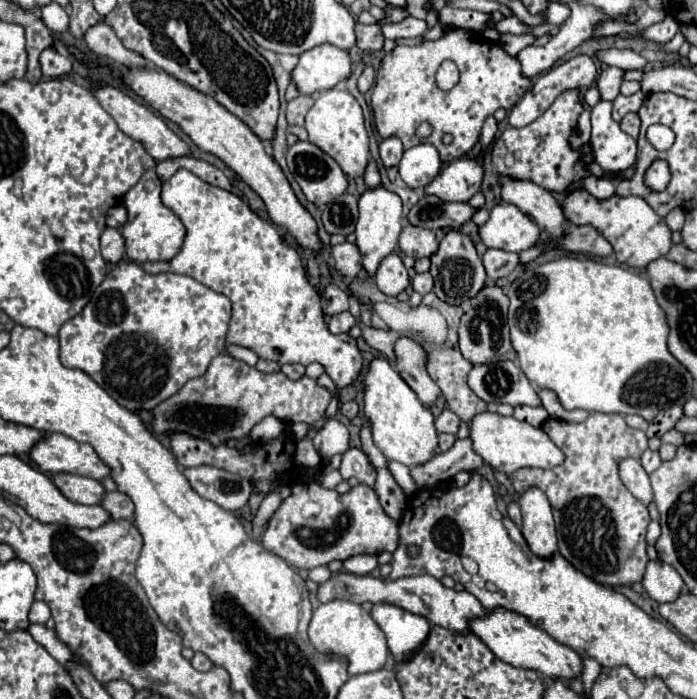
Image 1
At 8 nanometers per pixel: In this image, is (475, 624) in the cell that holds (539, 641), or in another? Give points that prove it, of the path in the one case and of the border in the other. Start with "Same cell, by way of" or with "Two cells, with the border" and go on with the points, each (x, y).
Same cell, by way of (539, 645), (496, 642)

